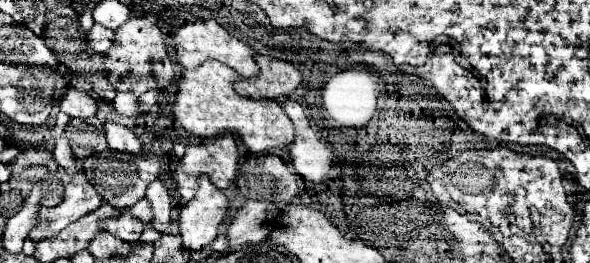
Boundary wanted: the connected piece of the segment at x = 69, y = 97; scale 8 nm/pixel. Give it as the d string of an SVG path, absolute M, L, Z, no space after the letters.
M67 88L61 102L59 102L61 110L67 114L67 116L79 116L79 118L87 118L87 116L93 116L97 114L97 102L85 94L85 92L79 92L75 88Z

